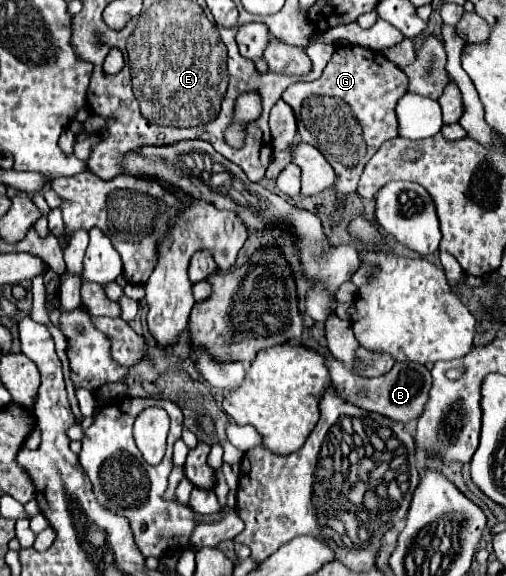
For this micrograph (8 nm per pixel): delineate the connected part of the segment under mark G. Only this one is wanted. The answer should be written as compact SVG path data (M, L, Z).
M336 46L336 52L332 54L330 62L326 64L326 68L324 68L324 72L322 72L322 78L318 78L318 80L314 80L314 82L296 82L296 84L292 84L290 88L286 88L286 90L284 90L282 98L284 98L284 100L294 108L294 114L296 114L296 120L298 120L298 132L300 132L302 142L306 142L306 144L310 144L310 146L316 146L316 148L324 154L324 158L332 164L332 168L336 170L336 174L338 174L336 192L338 192L338 196L340 196L340 198L344 198L346 194L350 194L350 192L354 192L354 190L356 190L356 184L358 184L358 180L360 180L362 168L364 168L364 164L366 164L366 162L376 154L376 150L378 150L386 140L392 140L392 138L396 138L396 136L398 136L398 124L396 124L394 104L396 104L396 102L398 102L398 98L402 98L406 92L408 92L408 76L406 76L406 74L404 74L396 64L392 64L392 62L390 62L390 60L386 60L382 54L378 54L376 50L362 48L362 46Z

